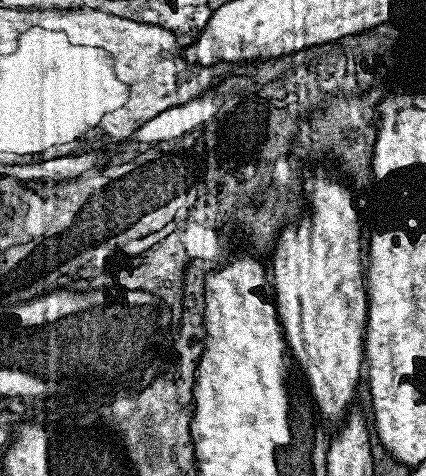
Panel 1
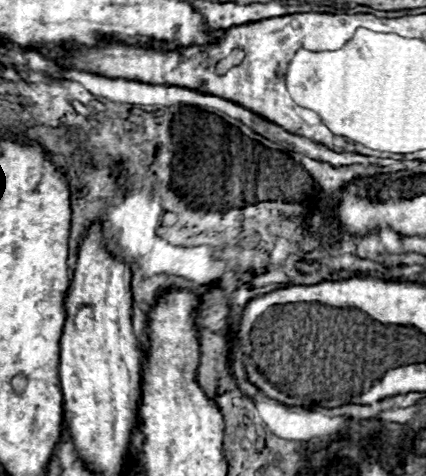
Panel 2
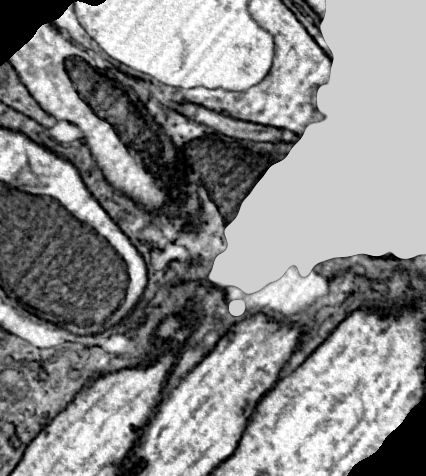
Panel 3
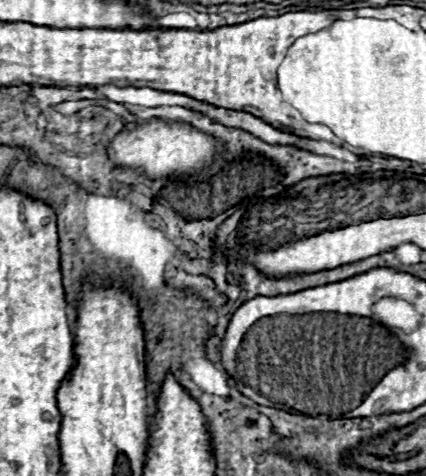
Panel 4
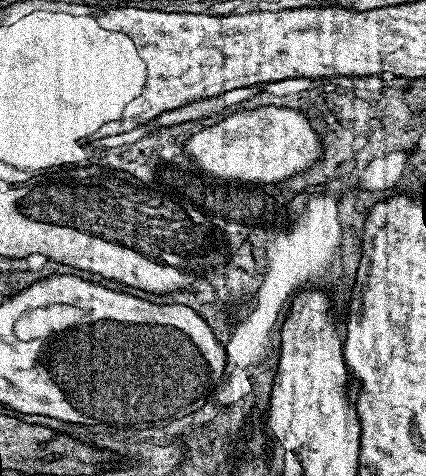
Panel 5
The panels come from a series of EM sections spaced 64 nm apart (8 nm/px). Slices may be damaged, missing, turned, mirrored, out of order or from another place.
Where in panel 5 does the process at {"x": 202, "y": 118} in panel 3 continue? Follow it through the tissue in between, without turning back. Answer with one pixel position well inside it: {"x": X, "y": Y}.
{"x": 199, "y": 110}

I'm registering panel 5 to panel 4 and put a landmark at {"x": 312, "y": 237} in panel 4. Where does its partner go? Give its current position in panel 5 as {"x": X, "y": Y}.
{"x": 127, "y": 247}

